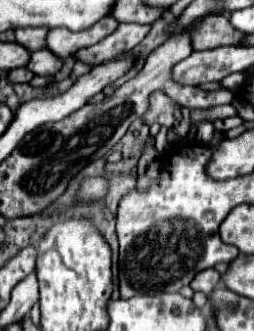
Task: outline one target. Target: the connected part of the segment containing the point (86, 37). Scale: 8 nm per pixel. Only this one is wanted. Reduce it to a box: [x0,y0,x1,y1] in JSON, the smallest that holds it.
[47,16,119,58]

